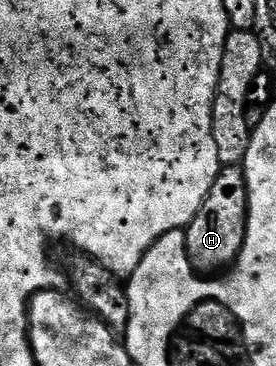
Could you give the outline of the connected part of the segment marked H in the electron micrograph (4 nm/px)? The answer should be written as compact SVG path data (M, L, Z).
M242 165L224 166L216 173L213 188L201 204L201 212L187 225L187 255L199 272L219 272L222 266L230 267L239 257L247 235L247 178Z

